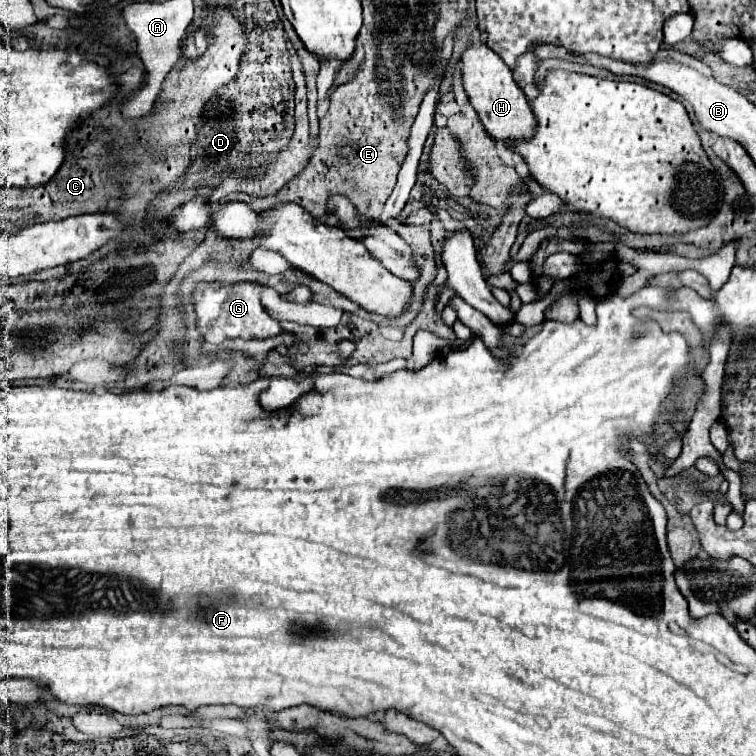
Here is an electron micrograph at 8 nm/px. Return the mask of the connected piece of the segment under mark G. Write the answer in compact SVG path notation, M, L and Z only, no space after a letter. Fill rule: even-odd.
M196 282L192 292L192 304L196 312L196 328L200 336L206 336L210 330L222 330L226 338L240 338L252 334L252 338L264 340L282 332L280 322L270 318L266 308L260 302L260 294L266 286L256 282L238 282L214 288L210 282Z

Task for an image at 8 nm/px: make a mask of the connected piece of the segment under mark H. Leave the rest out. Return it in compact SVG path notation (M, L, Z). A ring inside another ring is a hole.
M480 44L480 46L468 46L460 56L460 64L462 64L464 92L468 94L472 108L478 112L486 132L494 140L504 142L510 142L514 138L530 138L536 128L534 114L522 88L514 82L512 70L502 62L502 58L486 44Z

